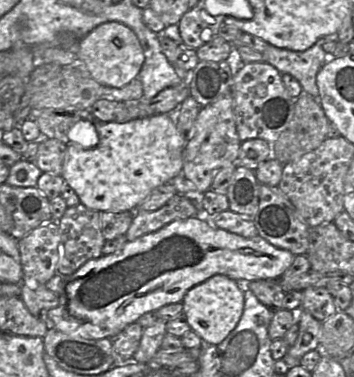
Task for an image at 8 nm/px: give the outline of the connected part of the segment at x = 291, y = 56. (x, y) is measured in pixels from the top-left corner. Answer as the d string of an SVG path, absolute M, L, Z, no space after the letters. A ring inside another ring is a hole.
M320 38L306 51L292 51L269 45L262 53L263 62L274 66L282 74L290 74L296 78L303 93L307 93L319 102L319 89L316 83L317 74L329 61L329 56L323 49L324 38Z

